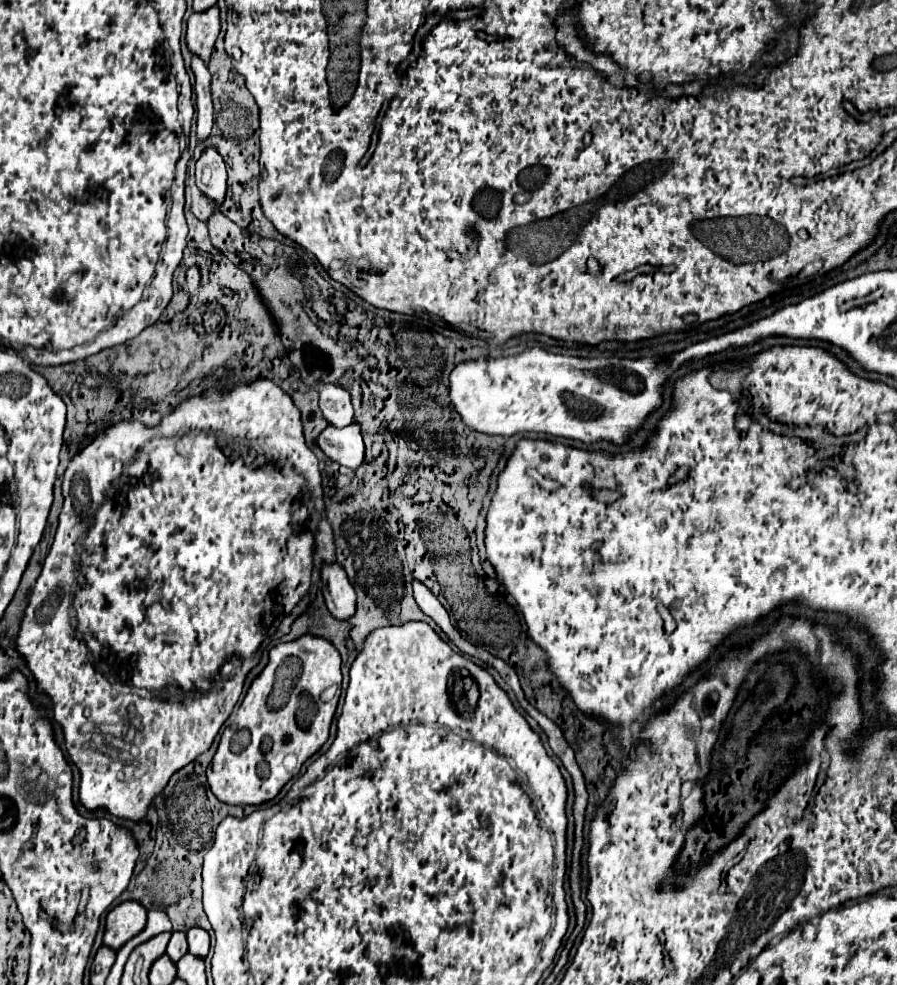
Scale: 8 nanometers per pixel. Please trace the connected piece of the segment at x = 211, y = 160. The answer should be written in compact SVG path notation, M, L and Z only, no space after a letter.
M209 147L197 161L197 173L195 173L195 183L201 195L215 205L221 205L225 201L225 191L227 191L227 171L221 155Z

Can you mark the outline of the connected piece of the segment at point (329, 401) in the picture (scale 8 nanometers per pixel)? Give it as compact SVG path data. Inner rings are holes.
M319 383L319 395L321 395L319 405L321 405L323 417L329 421L329 425L347 427L349 423L355 423L351 395L343 387Z

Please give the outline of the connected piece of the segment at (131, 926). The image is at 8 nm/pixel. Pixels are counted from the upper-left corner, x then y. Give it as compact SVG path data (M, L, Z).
M127 901L117 905L107 915L107 929L103 943L113 951L119 951L129 939L133 939L133 935L139 935L141 929L145 929L145 919L147 911L139 901L135 903Z

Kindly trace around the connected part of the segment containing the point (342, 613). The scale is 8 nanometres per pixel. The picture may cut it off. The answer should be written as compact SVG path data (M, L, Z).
M339 563L323 565L321 569L321 591L329 613L339 619L351 619L355 611L355 589L349 583L343 567Z

